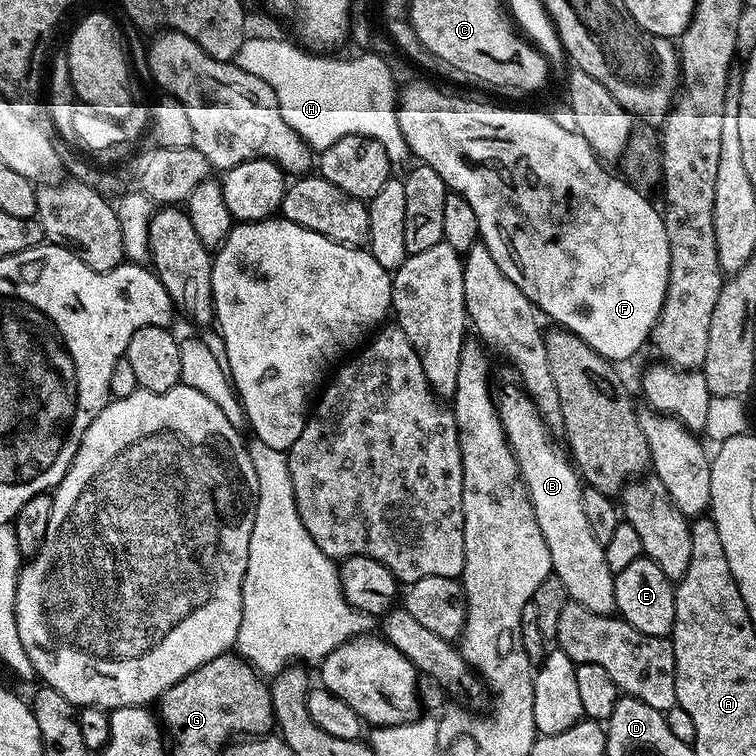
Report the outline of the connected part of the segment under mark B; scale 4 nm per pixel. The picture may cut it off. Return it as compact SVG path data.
M513 386L499 393L498 407L504 433L516 456L520 477L528 488L528 497L538 518L538 530L542 530L542 538L546 538L546 546L550 550L553 573L562 578L562 586L566 586L569 597L575 603L586 606L586 610L594 614L613 615L616 612L616 577L610 566L606 566L604 546L598 542L598 538L594 538L586 522L586 513L582 510L584 488L579 471L574 467L569 453L552 441L553 433L523 388Z

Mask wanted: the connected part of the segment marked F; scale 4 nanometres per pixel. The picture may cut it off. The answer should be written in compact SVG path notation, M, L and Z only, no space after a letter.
M408 84L403 85L398 96L398 126L408 143L411 155L421 164L428 164L442 178L442 182L451 191L462 194L466 202L474 209L474 214L478 218L478 230L480 240L488 249L490 254L494 254L494 262L502 266L502 274L530 298L537 310L545 317L548 316L553 321L553 325L562 327L567 332L578 334L586 346L590 346L602 358L613 362L628 360L640 347L649 343L652 327L660 319L662 302L666 298L666 286L668 285L668 275L670 274L670 242L666 242L666 226L661 209L656 208L643 196L641 189L635 183L621 178L619 175L611 176L603 168L601 157L596 155L596 151L588 145L586 138L582 138L579 132L562 130L558 122L547 111L527 112L524 108L499 108L496 104L479 104L476 100L463 100L460 96L451 96L448 92L443 92L440 88L435 88L432 84Z

